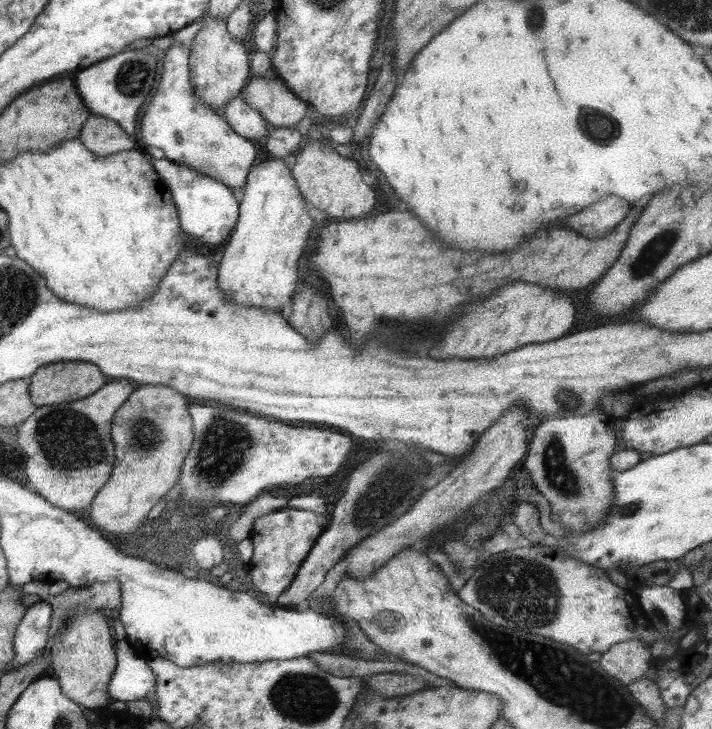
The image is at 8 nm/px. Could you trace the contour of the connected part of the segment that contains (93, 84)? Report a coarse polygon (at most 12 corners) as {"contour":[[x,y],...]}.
{"contour":[[125,49],[77,71],[90,114],[135,133],[155,58]]}

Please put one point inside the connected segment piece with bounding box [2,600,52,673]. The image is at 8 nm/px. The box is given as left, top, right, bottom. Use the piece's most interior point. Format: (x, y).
(31, 636)

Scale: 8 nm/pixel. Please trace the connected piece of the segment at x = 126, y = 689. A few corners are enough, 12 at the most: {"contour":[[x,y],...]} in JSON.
{"contour":[[125,639],[114,643],[110,698],[144,700],[155,680]]}

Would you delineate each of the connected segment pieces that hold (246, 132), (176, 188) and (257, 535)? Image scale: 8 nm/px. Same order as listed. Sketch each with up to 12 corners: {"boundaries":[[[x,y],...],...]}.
{"boundaries":[[[240,94],[220,113],[247,141],[269,132],[264,118]],[[179,162],[150,163],[181,230],[211,247],[238,217],[230,188]],[[329,516],[255,518],[246,565],[269,602],[291,584]]]}

